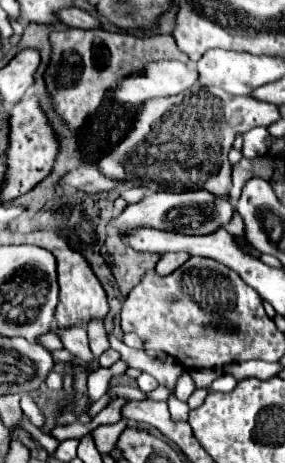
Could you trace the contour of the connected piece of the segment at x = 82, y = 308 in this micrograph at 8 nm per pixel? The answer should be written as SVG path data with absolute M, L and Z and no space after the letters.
M33 232L33 234L23 234L21 236L23 242L27 244L35 244L41 248L47 248L55 258L57 258L57 274L59 274L59 286L61 286L61 296L59 296L59 304L57 304L57 312L55 312L55 320L59 328L69 328L75 324L87 324L89 318L97 316L103 318L109 312L109 304L107 304L107 294L99 282L99 278L93 274L91 264L87 262L87 258L83 258L83 254L79 254L79 250L71 250L69 242L55 234L55 232Z

